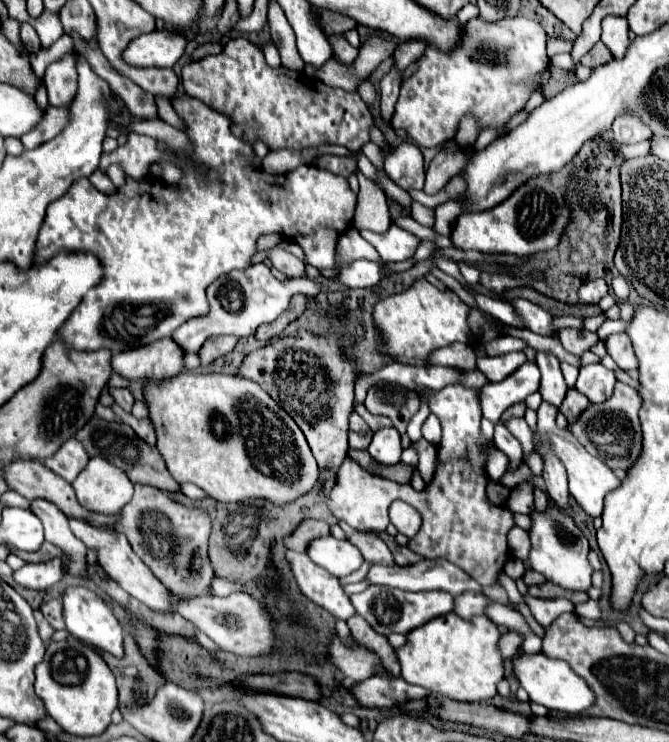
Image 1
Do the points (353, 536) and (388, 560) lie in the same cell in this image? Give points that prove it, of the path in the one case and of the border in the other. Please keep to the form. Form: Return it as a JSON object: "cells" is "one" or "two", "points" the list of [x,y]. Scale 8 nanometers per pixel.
{"cells":"one","points":[[371,552]]}

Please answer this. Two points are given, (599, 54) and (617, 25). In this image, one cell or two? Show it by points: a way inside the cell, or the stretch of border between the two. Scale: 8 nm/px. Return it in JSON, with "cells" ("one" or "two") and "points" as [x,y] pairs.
{"cells":"two","points":[[600,40],[606,45],[606,48],[610,49],[613,59]]}

